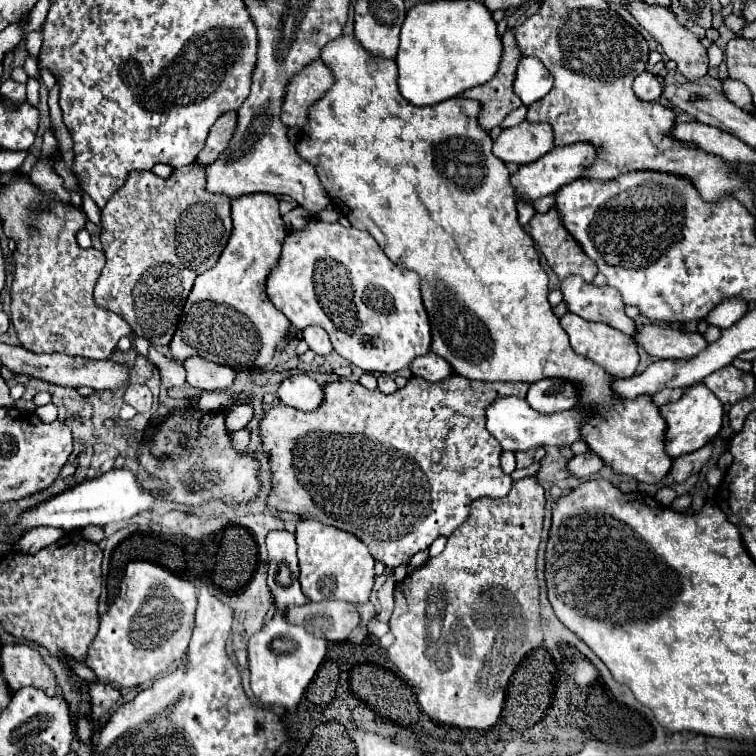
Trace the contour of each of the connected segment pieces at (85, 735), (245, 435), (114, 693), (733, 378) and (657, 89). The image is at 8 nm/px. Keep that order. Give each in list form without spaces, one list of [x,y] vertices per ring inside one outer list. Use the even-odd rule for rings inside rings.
[[[80,719],[80,721],[78,721],[78,729],[76,729],[76,733],[78,733],[78,737],[80,737],[82,741],[90,741],[92,735],[96,733],[96,729],[90,725],[88,719]]]
[[[242,429],[239,431],[232,432],[230,434],[230,439],[232,439],[232,445],[237,451],[244,450],[250,438],[250,432],[247,429]]]
[[[90,683],[90,715],[94,721],[106,717],[116,701],[120,699],[120,691],[108,683]]]
[[[726,365],[716,373],[704,379],[704,385],[722,401],[722,403],[736,403],[738,399],[746,399],[754,393],[754,375],[736,369],[734,365]]]
[[[644,71],[634,79],[634,93],[642,101],[656,101],[662,93],[662,85],[652,73]]]

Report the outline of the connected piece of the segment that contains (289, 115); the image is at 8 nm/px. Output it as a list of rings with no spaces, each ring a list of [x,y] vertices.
[[[312,61],[304,71],[294,73],[288,81],[288,89],[284,93],[284,105],[282,105],[282,115],[280,121],[286,127],[298,127],[308,121],[308,107],[324,95],[334,85],[334,77],[330,69],[320,61]]]

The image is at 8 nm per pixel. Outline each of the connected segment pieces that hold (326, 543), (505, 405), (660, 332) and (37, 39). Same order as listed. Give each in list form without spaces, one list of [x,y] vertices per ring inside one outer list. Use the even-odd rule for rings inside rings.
[[[300,521],[296,527],[296,545],[300,559],[300,585],[310,601],[342,599],[366,603],[374,585],[374,559],[368,547],[352,533],[322,525],[320,521]]]
[[[500,397],[496,403],[486,409],[486,429],[500,441],[504,451],[528,451],[530,447],[544,447],[544,445],[558,445],[570,447],[574,441],[580,439],[580,427],[584,421],[582,409],[570,409],[556,415],[540,415],[536,413],[526,399],[520,397]]]
[[[656,323],[636,325],[632,339],[656,359],[688,359],[698,355],[708,345],[700,333]]]
[[[42,28],[32,31],[27,35],[26,51],[29,55],[37,58],[42,46]]]

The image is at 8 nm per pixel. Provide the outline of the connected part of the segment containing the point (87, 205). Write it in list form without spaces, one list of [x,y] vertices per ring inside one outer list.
[[[84,195],[82,197],[84,199],[84,203],[82,203],[82,209],[84,209],[84,213],[90,217],[90,221],[98,227],[98,229],[102,229],[102,225],[100,225],[100,209],[96,207],[96,203],[88,197],[88,195]]]

